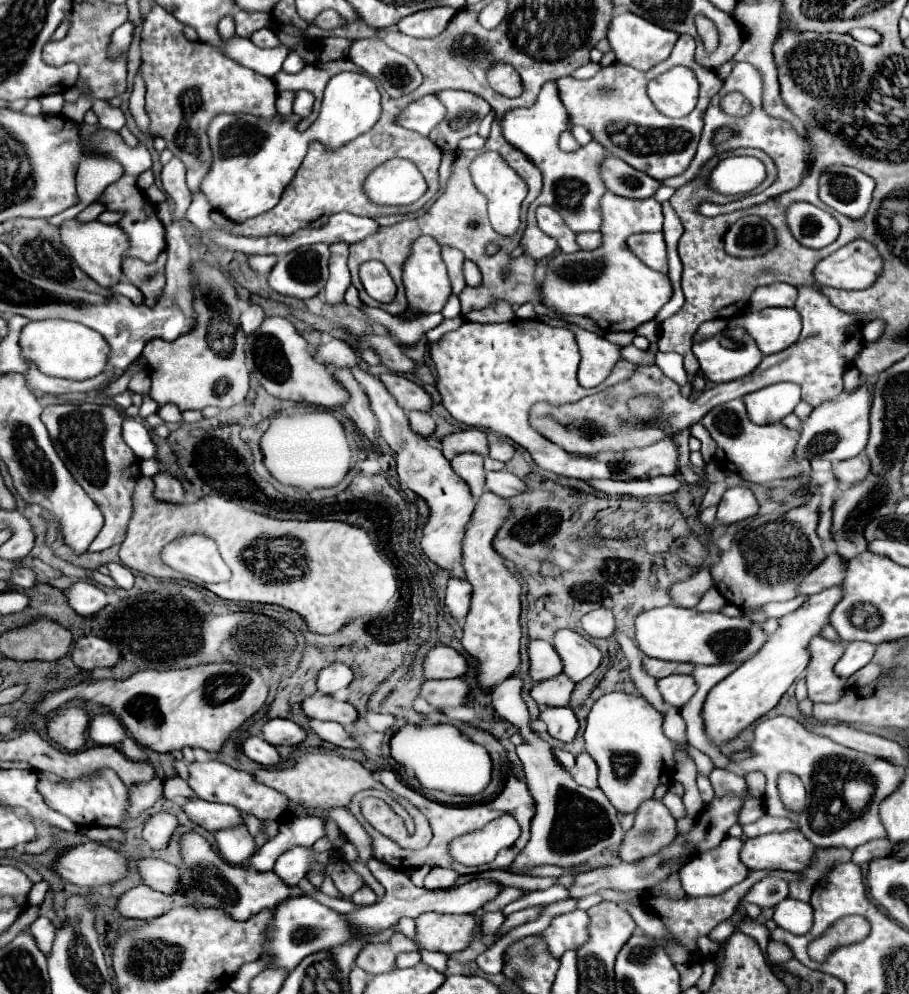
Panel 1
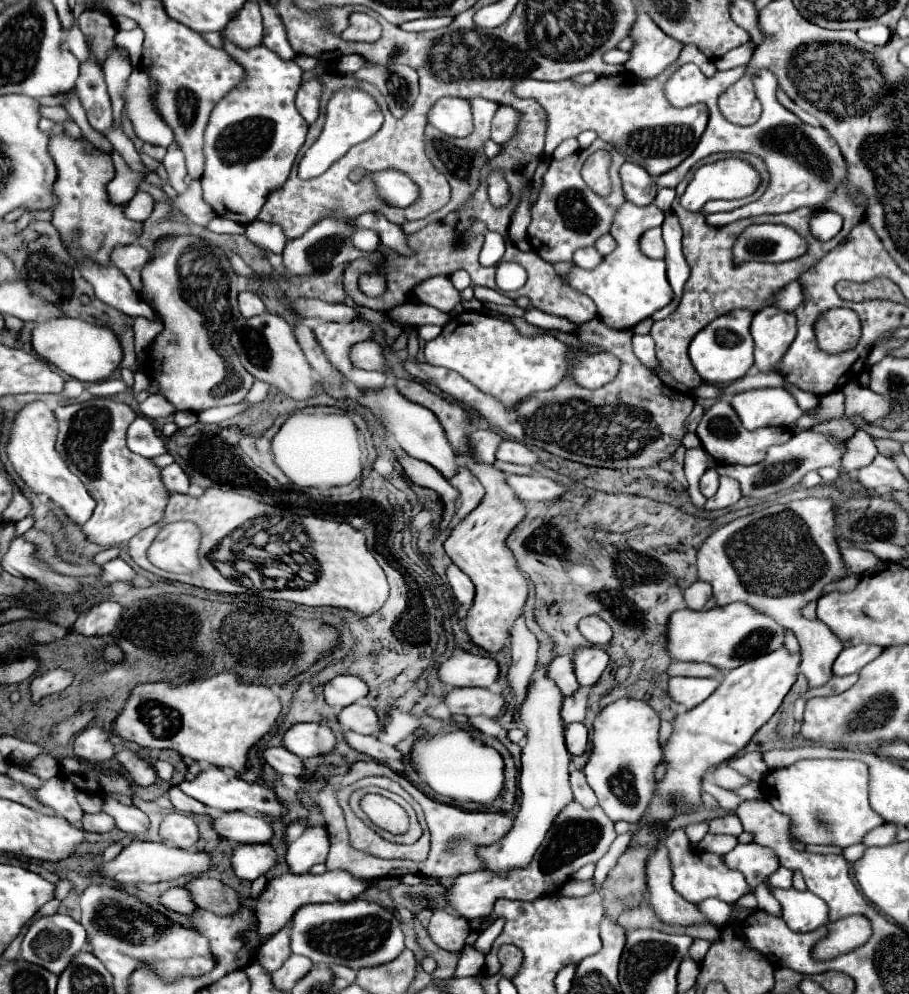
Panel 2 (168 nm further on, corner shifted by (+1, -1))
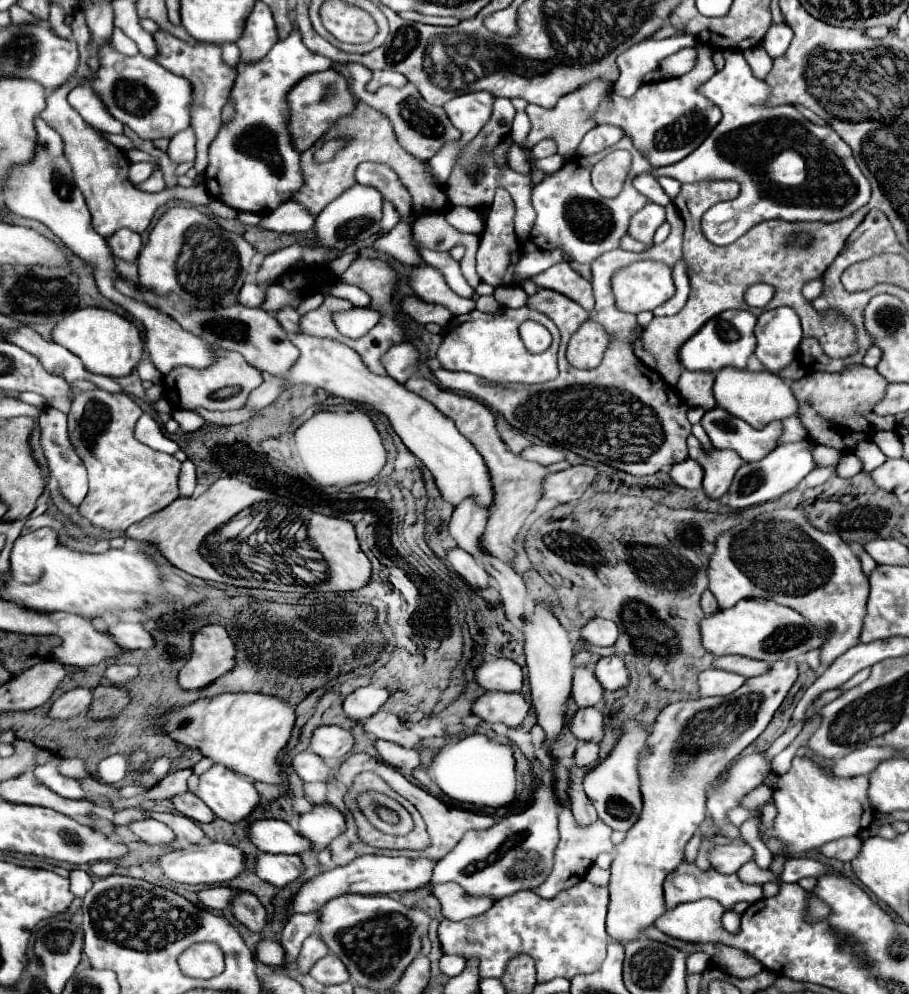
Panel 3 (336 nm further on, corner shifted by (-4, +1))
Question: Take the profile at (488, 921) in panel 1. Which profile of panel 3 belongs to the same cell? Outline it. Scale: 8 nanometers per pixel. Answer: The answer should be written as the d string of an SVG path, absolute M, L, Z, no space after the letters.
M442 955L440 959L440 971L446 973L448 977L460 975L464 965L466 965L466 959L462 955Z

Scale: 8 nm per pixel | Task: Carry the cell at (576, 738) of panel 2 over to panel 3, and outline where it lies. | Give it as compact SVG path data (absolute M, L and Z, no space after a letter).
M580 743L576 753L574 753L574 761L578 767L590 767L594 761L598 759L598 745L596 743Z

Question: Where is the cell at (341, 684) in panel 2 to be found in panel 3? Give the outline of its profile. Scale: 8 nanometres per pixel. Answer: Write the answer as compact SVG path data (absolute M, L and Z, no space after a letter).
M380 685L358 687L344 699L344 711L354 721L364 721L374 715L388 699L388 691Z

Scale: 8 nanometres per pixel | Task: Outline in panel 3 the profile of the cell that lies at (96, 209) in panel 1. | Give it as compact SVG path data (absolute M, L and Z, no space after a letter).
M134 163L134 165L130 167L130 171L128 171L128 181L130 181L132 185L140 185L142 181L148 179L150 171L152 171L152 167L150 167L148 163Z

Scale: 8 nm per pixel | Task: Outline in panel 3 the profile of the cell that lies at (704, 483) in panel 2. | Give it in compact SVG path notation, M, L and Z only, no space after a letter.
M686 459L682 463L672 465L670 469L670 477L674 479L674 483L678 483L684 489L702 489L702 481L704 481L704 469L692 461Z

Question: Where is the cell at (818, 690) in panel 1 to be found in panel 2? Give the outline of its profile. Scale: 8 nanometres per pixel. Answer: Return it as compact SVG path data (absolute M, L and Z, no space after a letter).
M809 497L771 505L735 519L711 533L697 553L699 579L713 587L717 605L745 601L755 609L771 613L775 621L795 633L801 645L801 673L809 679L809 687L821 687L831 679L833 661L843 649L841 639L823 621L811 621L801 615L807 603L821 597L827 583L847 577L833 527L831 501Z

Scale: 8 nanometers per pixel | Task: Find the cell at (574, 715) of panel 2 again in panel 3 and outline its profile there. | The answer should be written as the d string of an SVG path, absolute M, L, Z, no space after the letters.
M578 707L570 719L570 731L580 741L596 741L600 743L604 733L602 711L600 707Z

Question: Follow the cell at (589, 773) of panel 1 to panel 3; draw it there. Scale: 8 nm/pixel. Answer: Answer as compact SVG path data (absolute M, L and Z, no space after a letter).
M568 787L568 799L570 799L570 807L574 817L578 819L578 825L588 825L594 823L598 819L596 809L592 807L592 801L588 799L588 795L584 795L582 787Z

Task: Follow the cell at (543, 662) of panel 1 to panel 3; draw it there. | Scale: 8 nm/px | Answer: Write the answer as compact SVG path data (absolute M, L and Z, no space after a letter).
M576 667L574 669L574 679L572 679L572 699L576 701L578 707L584 705L596 705L602 701L604 689L600 687L598 679L594 673L586 667Z

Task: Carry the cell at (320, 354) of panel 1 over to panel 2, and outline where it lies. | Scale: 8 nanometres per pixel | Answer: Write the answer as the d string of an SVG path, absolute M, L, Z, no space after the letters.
M363 341L353 345L351 349L351 361L359 369L373 369L373 371L383 371L385 357L383 357L383 347L375 341Z

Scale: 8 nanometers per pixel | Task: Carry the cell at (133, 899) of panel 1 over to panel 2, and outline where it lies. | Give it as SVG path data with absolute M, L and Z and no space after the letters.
M177 887L177 889L169 889L165 895L163 895L163 905L167 907L167 909L171 909L171 911L177 911L177 913L193 913L195 909L197 909L197 905L193 903L193 899L191 899L191 893L187 891L187 889L181 889L181 887Z

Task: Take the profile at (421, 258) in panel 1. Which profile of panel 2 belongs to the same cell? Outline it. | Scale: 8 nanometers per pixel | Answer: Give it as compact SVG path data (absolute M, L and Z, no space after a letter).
M447 275L431 277L431 279L423 281L421 285L417 285L413 291L421 299L421 303L437 307L439 311L445 311L445 313L453 311L455 293L459 293Z

